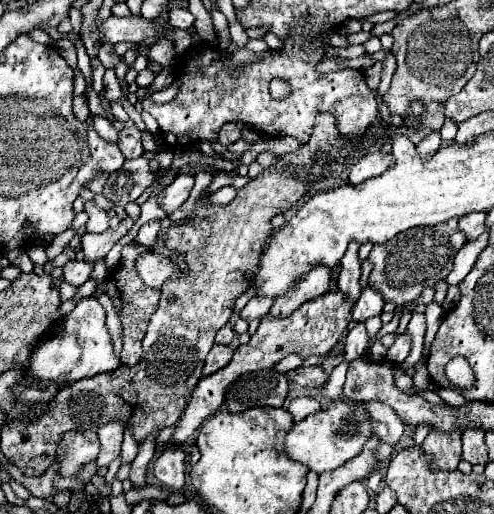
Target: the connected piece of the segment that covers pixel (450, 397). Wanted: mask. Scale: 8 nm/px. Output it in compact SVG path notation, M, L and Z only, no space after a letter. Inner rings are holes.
M438 389L435 392L450 406L459 407L466 403L466 400L457 390Z

